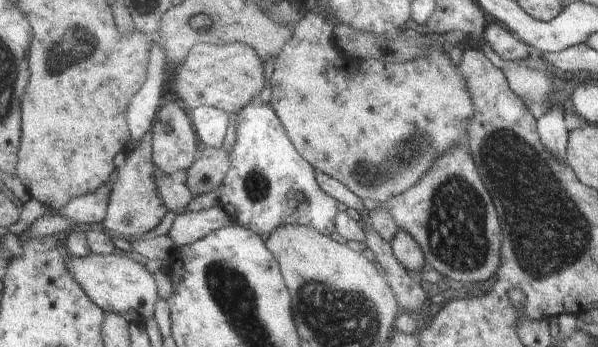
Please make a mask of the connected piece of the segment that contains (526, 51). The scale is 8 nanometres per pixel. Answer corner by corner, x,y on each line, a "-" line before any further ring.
500,22
486,26
483,38
502,60
517,62
533,56
531,47

